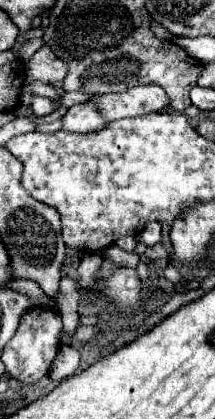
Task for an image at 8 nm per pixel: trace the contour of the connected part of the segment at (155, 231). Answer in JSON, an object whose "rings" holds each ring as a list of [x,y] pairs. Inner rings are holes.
{"rings":[[[153,221],[151,225],[147,225],[141,233],[141,241],[149,247],[149,245],[155,245],[157,241],[161,239],[161,225],[157,221]]]}

